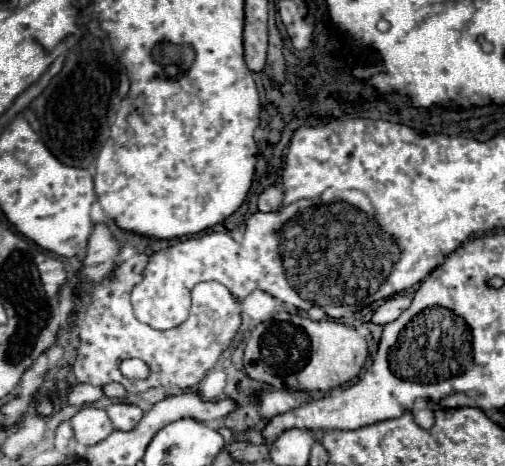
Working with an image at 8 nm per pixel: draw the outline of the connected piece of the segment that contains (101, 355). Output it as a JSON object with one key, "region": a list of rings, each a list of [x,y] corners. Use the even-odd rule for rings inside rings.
{"region":[[[134,254],[116,268],[114,280],[106,280],[94,288],[86,314],[78,324],[80,348],[72,366],[78,382],[92,386],[120,382],[132,394],[140,394],[152,386],[178,386],[186,390],[196,386],[232,344],[240,328],[242,304],[224,284],[218,282],[200,282],[192,288],[190,316],[180,326],[170,330],[154,330],[148,324],[138,322],[130,308],[130,292],[144,278],[148,260],[150,258],[146,254]],[[124,358],[142,358],[150,366],[150,376],[146,380],[124,378],[118,370],[118,364]]]}

